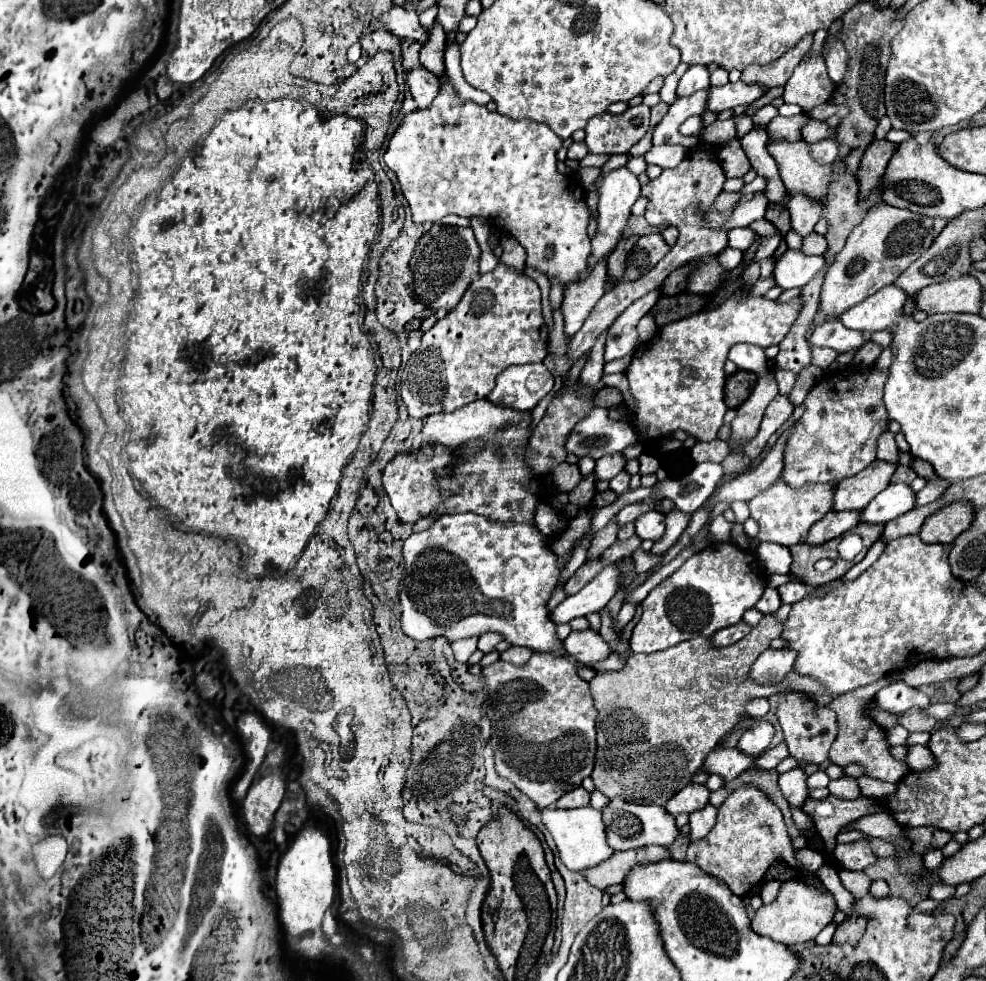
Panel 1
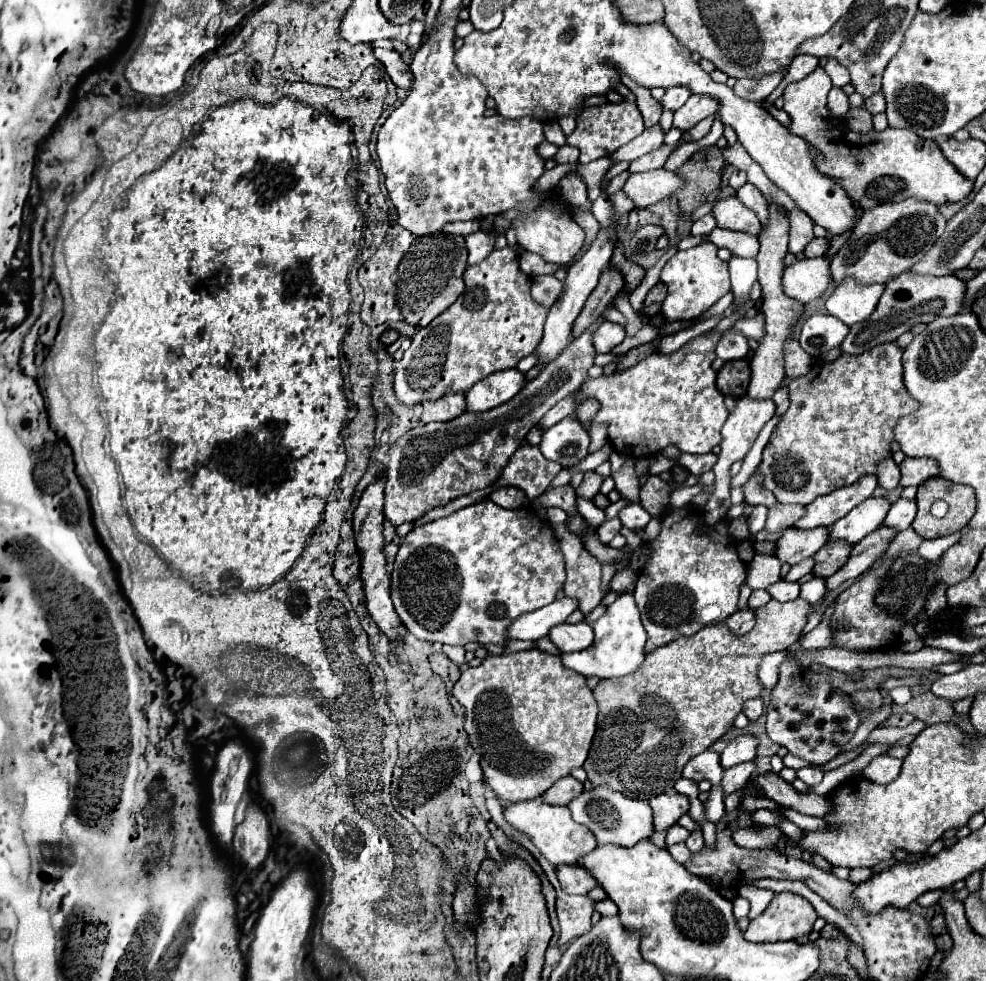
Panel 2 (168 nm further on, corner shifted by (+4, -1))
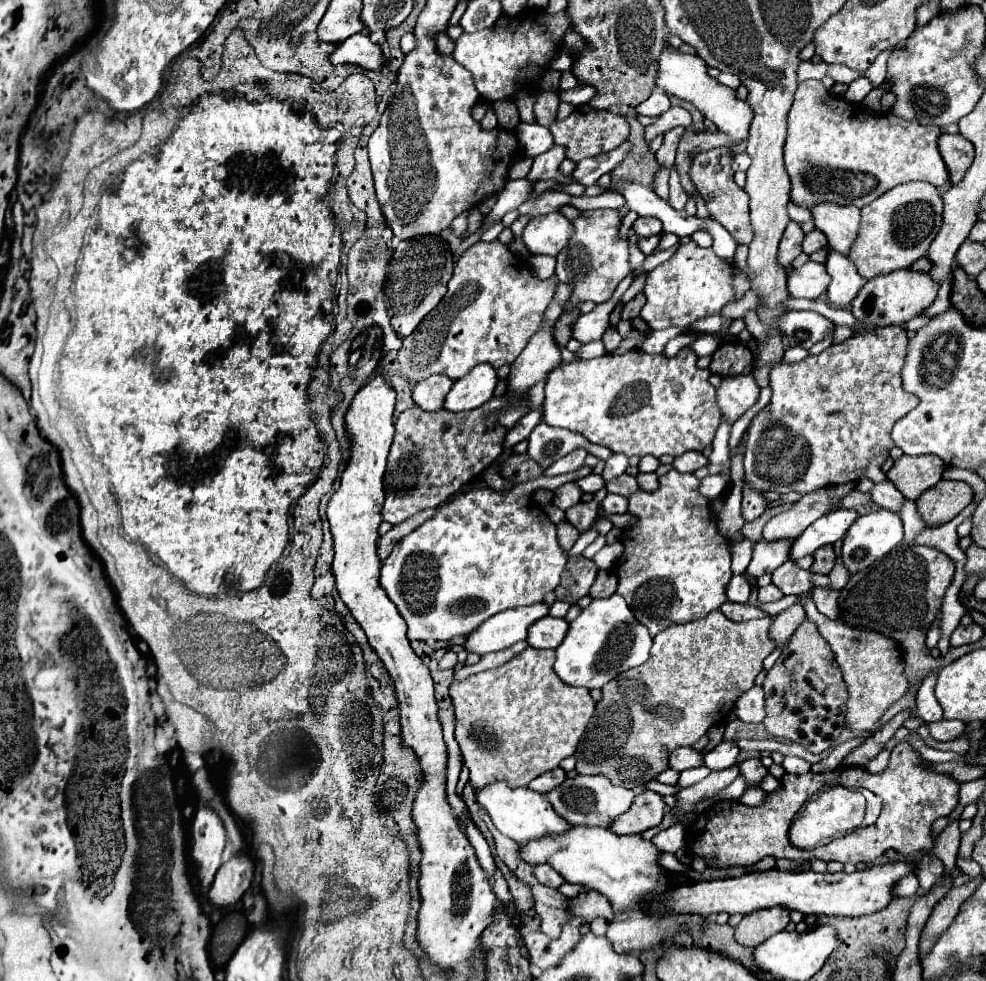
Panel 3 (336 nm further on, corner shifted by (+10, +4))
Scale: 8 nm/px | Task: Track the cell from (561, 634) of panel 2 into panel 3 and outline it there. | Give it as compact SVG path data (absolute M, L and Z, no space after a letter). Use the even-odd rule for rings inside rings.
M545 616L529 628L527 642L533 648L557 648L567 636L567 632L569 632L569 622L565 618Z

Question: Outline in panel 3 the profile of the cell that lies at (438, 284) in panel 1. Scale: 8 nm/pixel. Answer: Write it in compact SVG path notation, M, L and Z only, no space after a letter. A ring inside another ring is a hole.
M435 234L401 240L393 256L395 258L391 258L389 262L387 280L385 280L385 300L387 300L387 312L393 330L401 338L405 338L443 300L447 292L447 282L453 276L455 256L449 244Z

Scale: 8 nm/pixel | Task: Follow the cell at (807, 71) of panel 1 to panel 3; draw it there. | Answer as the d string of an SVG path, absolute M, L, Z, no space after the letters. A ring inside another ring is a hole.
M808 79L805 82L799 82L797 84L797 90L795 90L795 100L793 100L793 106L789 110L789 118L787 118L787 142L785 142L785 162L787 162L787 174L791 178L791 200L799 206L805 206L805 208L811 208L815 202L835 202L835 204L853 204L857 208L863 208L867 204L871 204L875 198L879 198L881 194L885 194L887 190L891 190L893 186L899 186L899 184L905 184L905 182L913 182L913 180L923 180L923 182L929 182L937 188L943 188L949 184L949 170L937 150L937 138L939 138L941 130L939 128L933 128L933 126L921 126L917 122L909 122L909 120L901 120L889 112L871 112L867 114L867 110L855 106L851 108L851 104L843 98L835 98L831 92L825 90L825 86L821 80Z

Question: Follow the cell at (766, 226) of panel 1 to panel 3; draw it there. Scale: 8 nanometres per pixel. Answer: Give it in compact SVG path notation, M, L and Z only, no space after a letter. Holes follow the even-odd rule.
M715 148L705 154L699 154L691 162L691 180L695 182L699 194L705 200L705 206L715 222L727 228L727 232L739 242L739 244L749 244L753 238L753 230L749 224L749 196L743 188L739 188L733 180L733 170L731 170L731 152L727 148Z

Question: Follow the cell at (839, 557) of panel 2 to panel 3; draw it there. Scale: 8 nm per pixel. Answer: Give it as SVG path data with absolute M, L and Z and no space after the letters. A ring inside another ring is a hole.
M825 546L825 548L819 548L815 554L813 554L815 562L811 566L811 572L817 572L817 574L829 574L835 566L835 552L833 552L833 546Z

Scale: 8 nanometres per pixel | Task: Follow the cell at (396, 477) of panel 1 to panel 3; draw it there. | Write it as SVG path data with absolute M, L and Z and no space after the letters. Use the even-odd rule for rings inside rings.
M539 380L521 398L503 394L473 412L425 412L417 406L405 410L395 424L395 438L385 470L383 520L399 524L423 508L439 506L447 496L487 470L501 454L507 432L533 408L545 402L545 380Z

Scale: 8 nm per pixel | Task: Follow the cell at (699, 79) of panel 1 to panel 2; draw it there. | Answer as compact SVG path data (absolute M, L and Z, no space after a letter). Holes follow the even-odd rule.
M671 87L671 89L667 89L665 91L665 95L661 97L661 101L659 101L659 105L661 105L661 109L663 111L677 111L687 99L689 99L689 89L685 89L685 87Z

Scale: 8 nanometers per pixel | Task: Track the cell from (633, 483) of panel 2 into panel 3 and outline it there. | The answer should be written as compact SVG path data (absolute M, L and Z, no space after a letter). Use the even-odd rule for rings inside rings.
M677 470L667 472L659 478L659 490L651 492L649 498L639 498L639 488L635 476L627 472L609 480L605 484L607 492L629 496L629 512L637 516L637 524L623 536L625 552L617 566L619 586L617 592L627 600L629 608L635 610L635 618L647 626L649 634L659 634L673 624L693 622L707 616L711 610L719 610L727 602L727 584L733 576L731 572L731 544L725 536L719 536L709 500L699 494L699 480L693 474L681 474Z

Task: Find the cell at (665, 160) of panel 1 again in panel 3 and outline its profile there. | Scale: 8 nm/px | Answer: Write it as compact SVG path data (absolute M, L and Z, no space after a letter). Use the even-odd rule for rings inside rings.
M553 146L551 150L547 150L545 154L537 156L533 162L531 172L527 174L529 180L537 182L537 180L555 180L559 183L569 184L575 182L571 177L559 174L559 164L565 160L565 148L563 146Z

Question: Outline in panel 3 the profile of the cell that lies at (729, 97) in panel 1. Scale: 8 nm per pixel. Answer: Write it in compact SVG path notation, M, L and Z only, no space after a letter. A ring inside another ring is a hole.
M681 106L669 108L669 112L661 114L655 124L651 124L651 126L645 128L645 132L647 132L645 136L647 136L647 140L653 140L657 134L665 134L667 130L671 130L675 126L685 126L685 128L691 126L691 114L689 114L689 110L685 110Z

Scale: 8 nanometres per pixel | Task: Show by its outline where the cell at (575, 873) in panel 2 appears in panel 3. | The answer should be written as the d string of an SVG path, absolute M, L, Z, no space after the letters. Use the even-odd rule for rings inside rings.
M541 864L541 866L537 866L533 874L537 876L539 882L543 882L543 884L547 884L547 886L553 886L553 888L559 888L561 884L565 884L565 882L561 880L559 872L553 870L553 868L549 868L549 864Z

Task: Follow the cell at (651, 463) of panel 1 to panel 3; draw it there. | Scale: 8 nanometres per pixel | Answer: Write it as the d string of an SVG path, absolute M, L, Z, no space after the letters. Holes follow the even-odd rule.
M655 472L639 473L636 479L643 492L655 492L659 488L659 476Z

